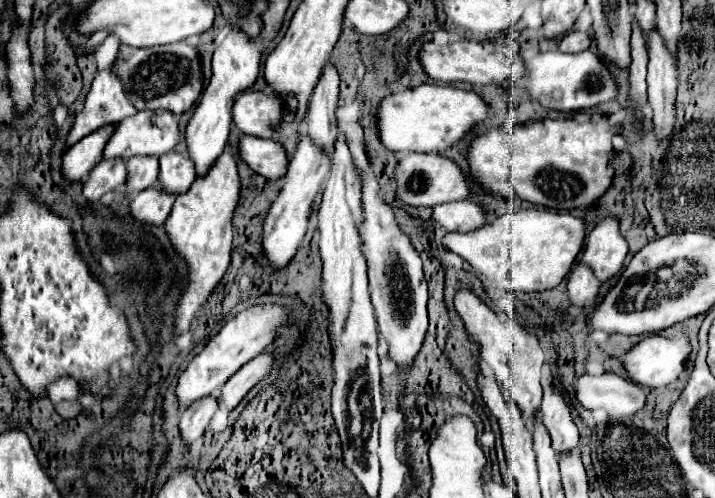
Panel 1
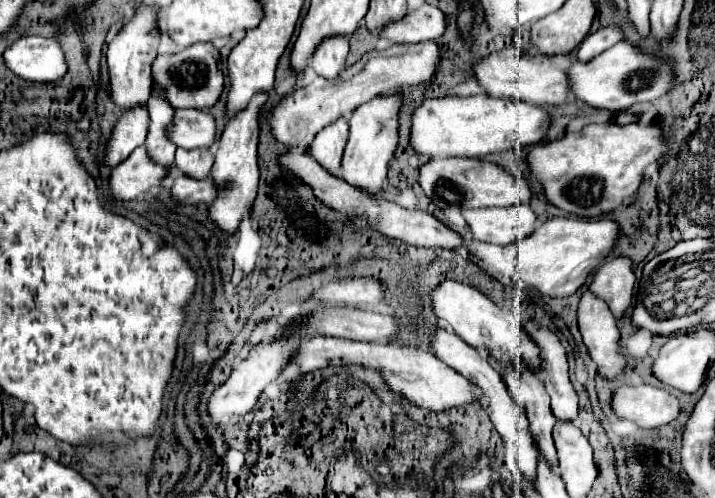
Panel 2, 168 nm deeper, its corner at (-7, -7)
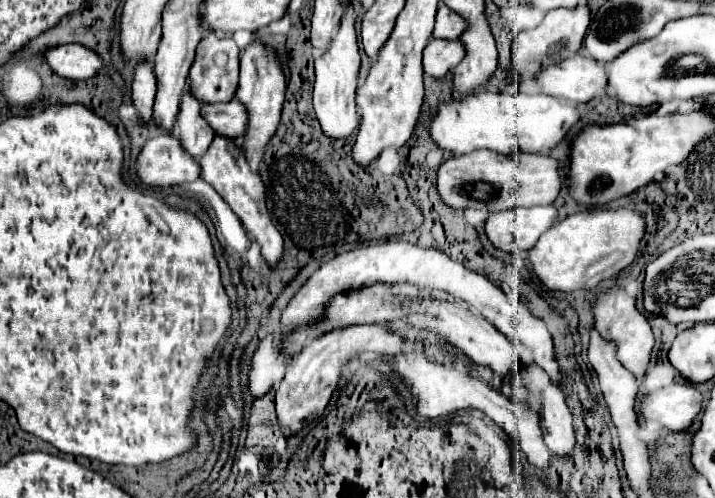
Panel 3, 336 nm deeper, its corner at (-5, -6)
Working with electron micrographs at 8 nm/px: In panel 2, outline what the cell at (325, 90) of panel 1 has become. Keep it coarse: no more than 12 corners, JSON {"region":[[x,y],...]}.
{"region":[[347,36],[325,38],[311,58],[311,68],[335,78],[347,58]]}

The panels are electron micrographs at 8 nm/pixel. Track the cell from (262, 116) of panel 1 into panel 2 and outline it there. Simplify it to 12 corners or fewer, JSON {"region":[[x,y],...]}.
{"region":[[435,42],[373,50],[275,106],[279,142],[309,148],[343,112],[435,76]]}

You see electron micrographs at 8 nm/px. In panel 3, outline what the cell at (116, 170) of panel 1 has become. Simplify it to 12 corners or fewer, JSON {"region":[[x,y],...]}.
{"region":[[175,135],[149,139],[137,177],[171,187],[199,177]]}

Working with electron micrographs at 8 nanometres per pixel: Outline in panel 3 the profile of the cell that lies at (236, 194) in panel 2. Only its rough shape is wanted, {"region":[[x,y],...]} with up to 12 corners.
{"region":[[275,51],[241,55],[235,99],[245,105],[241,149],[251,161],[273,137],[285,99]]}

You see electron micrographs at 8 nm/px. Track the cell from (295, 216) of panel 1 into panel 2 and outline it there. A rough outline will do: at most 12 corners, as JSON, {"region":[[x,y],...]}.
{"region":[[347,120],[319,130],[309,154],[337,174],[347,144]]}

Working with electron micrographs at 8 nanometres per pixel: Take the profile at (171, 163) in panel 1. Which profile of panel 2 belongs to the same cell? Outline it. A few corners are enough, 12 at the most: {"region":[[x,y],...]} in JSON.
{"region":[[177,148],[175,166],[191,176],[211,172],[209,150]]}

